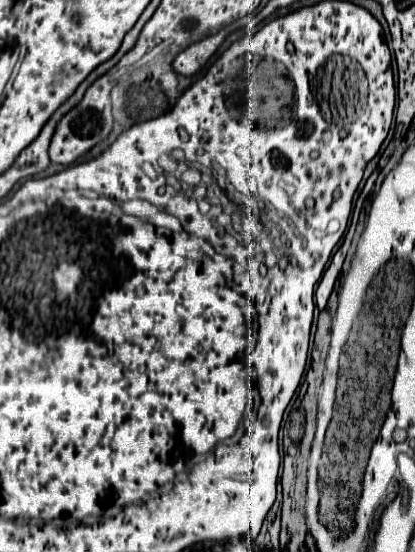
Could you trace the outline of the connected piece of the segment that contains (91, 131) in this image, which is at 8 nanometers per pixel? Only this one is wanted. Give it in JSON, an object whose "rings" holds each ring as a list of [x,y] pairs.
{"rings":[[[101,75],[99,79],[95,79],[89,89],[85,91],[83,99],[61,117],[61,121],[55,127],[55,133],[51,137],[49,143],[49,159],[51,163],[61,163],[61,165],[71,165],[77,157],[85,155],[93,145],[97,145],[99,141],[103,141],[109,133],[111,133],[111,125],[113,125],[113,117],[111,117],[111,101],[109,101],[109,91],[113,85],[105,85],[105,81],[109,81],[109,77]]]}

